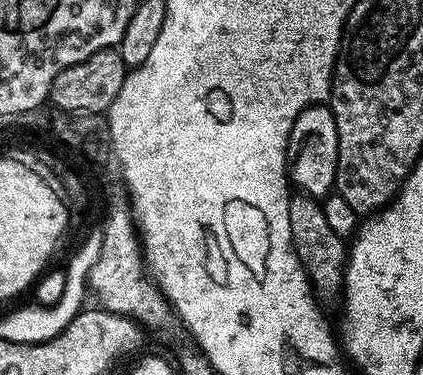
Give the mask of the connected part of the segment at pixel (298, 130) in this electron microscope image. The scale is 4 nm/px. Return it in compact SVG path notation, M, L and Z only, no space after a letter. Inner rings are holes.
M318 105L303 109L303 113L295 117L295 125L289 134L288 182L300 194L310 195L314 201L321 201L334 190L337 182L338 157L339 133L335 129L332 106Z

